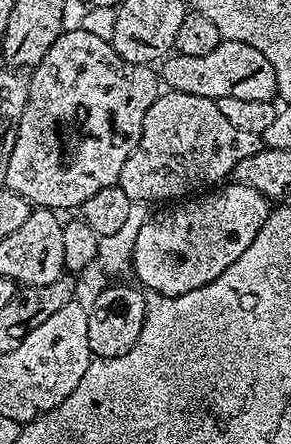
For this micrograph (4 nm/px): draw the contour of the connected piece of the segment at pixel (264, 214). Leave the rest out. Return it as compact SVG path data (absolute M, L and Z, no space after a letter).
M225 183L212 191L193 195L158 209L161 210L158 213L156 210L145 220L135 239L131 273L132 276L138 277L136 280L146 290L161 293L165 297L174 297L183 295L187 291L195 291L219 279L219 275L223 275L223 271L227 271L227 267L231 267L231 263L235 263L235 259L239 259L239 255L243 255L243 251L251 247L255 235L259 235L263 223L267 223L271 212L271 201L259 191L255 191L255 187Z

